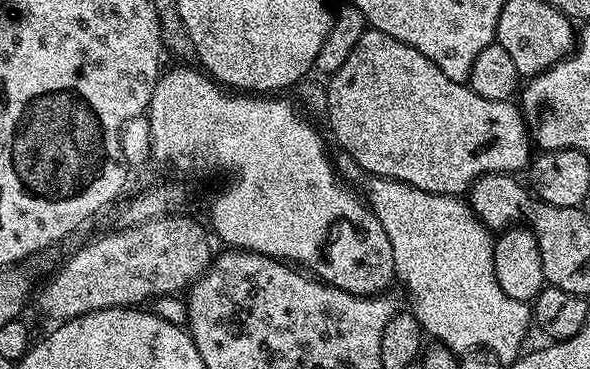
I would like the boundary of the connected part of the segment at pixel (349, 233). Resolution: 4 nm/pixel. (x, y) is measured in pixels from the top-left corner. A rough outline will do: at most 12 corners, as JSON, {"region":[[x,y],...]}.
{"region":[[164,70],[151,154],[236,171],[211,203],[223,245],[268,254],[267,223],[354,295],[396,278],[374,211],[283,97]]}

